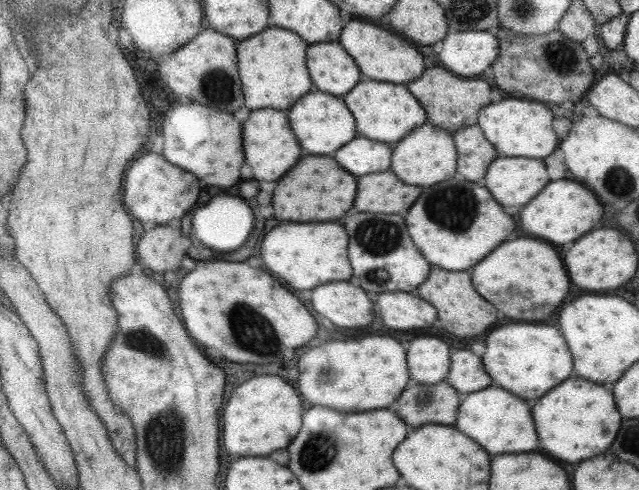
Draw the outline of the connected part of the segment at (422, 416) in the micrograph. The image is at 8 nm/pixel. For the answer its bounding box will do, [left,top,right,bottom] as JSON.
[396,380,460,428]

